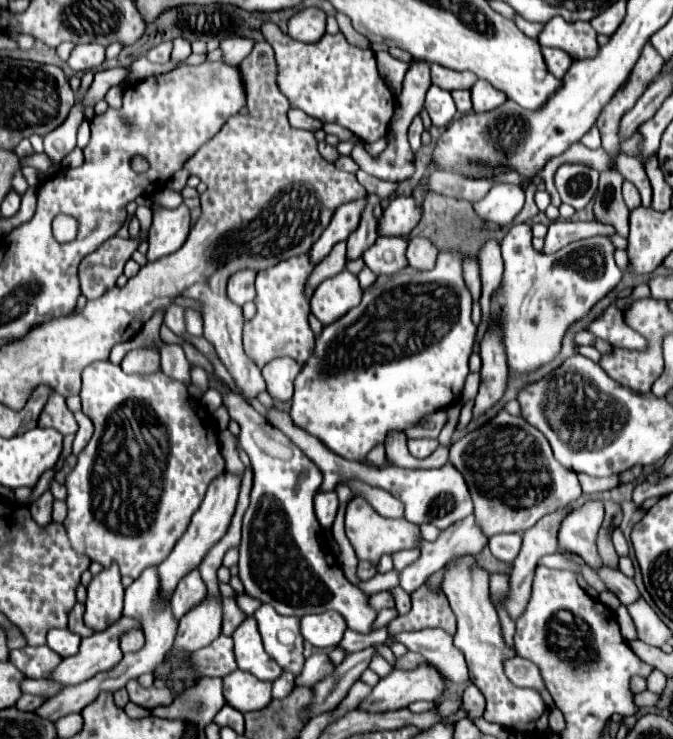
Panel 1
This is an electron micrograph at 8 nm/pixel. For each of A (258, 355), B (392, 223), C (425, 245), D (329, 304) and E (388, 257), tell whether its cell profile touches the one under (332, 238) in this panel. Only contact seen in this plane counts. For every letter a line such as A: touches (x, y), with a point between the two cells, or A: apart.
A: touches (309, 259)
B: apart
C: apart
D: apart
E: apart

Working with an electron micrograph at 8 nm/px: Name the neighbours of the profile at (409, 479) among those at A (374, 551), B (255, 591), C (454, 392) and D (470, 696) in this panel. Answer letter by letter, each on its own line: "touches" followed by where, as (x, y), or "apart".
A: touches (410, 521)
B: touches (298, 447)
C: touches (318, 441)
D: apart

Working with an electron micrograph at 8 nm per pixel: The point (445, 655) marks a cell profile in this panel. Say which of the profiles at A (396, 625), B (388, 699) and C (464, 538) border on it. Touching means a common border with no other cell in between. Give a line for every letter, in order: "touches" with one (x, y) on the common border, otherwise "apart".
A: touches (424, 629)
B: touches (437, 671)
C: apart

